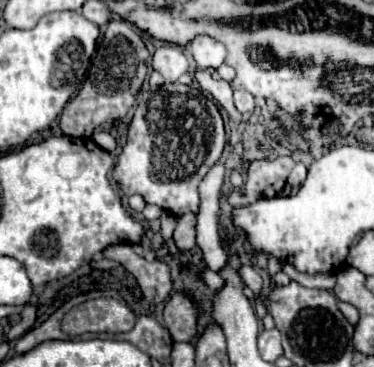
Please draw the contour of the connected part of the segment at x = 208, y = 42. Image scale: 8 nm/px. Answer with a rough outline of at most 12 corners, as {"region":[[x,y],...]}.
{"region":[[208,36],[190,42],[198,68],[218,68],[226,48]]}

